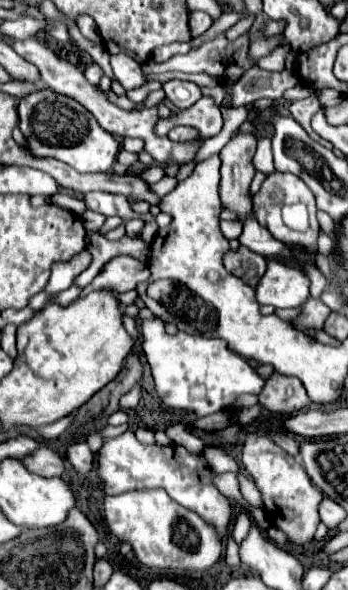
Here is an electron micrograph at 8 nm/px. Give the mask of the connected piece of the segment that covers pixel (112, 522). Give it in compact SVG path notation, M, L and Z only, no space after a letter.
M129 491L105 497L105 519L119 541L133 545L137 561L149 569L205 571L219 559L221 543L209 523L175 503L165 491Z

